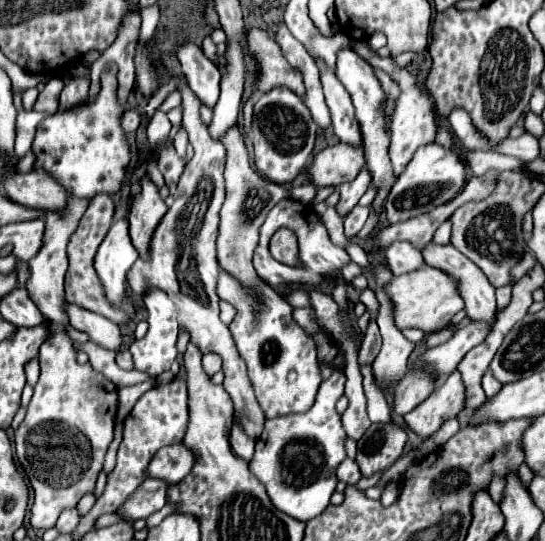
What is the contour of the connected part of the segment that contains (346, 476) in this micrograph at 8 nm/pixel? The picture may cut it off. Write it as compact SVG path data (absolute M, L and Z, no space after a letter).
M349 458L345 462L341 462L341 466L337 468L337 478L345 484L357 484L361 478L361 470L359 470L357 462L349 460Z

